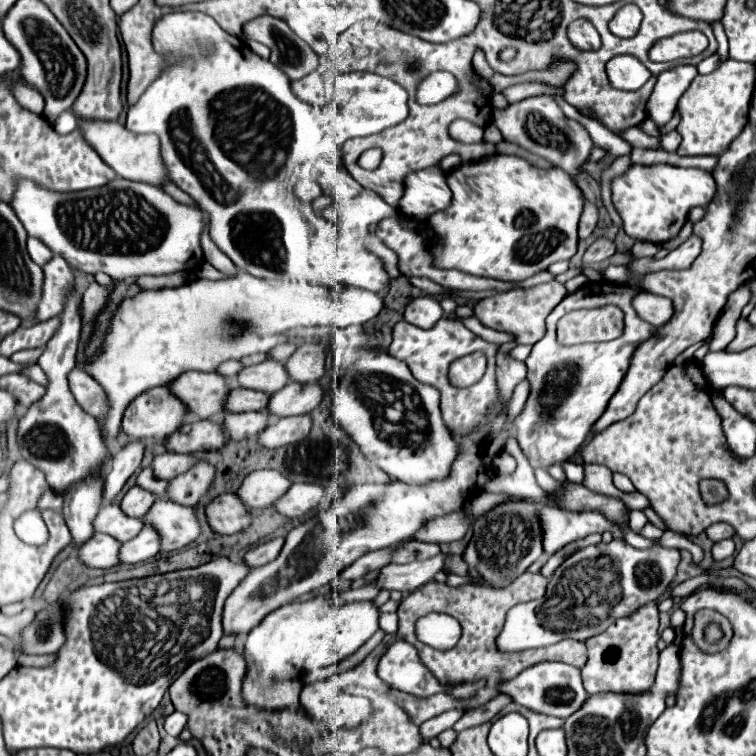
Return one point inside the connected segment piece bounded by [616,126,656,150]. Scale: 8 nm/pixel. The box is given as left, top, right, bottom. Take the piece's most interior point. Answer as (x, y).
(636, 136)

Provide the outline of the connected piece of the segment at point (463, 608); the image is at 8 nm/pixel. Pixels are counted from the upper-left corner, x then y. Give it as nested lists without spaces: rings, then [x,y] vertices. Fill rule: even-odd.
[[[524,572],[522,576],[518,576],[510,586],[506,588],[492,588],[492,586],[446,586],[440,584],[436,580],[424,584],[422,588],[410,592],[398,607],[399,627],[395,634],[386,635],[382,643],[364,658],[356,668],[340,674],[340,676],[332,676],[328,680],[328,688],[344,688],[350,684],[358,684],[358,686],[366,686],[366,688],[388,688],[390,694],[396,694],[396,702],[400,704],[400,708],[404,708],[404,712],[408,712],[408,716],[412,718],[412,722],[424,722],[428,718],[434,718],[450,708],[476,708],[486,704],[490,698],[494,698],[498,694],[498,684],[504,680],[510,680],[512,676],[518,676],[524,668],[538,664],[540,660],[560,660],[560,662],[568,662],[576,668],[582,668],[584,662],[588,660],[588,652],[586,652],[586,644],[578,642],[578,640],[562,640],[556,646],[548,646],[546,650],[524,650],[524,652],[500,652],[496,648],[496,636],[500,634],[502,626],[504,626],[504,618],[506,612],[520,604],[520,602],[530,602],[536,598],[542,598],[546,594],[546,584],[548,580],[542,574],[530,574]],[[430,612],[452,612],[452,616],[460,622],[462,626],[462,638],[458,640],[458,644],[452,650],[436,650],[430,648],[428,644],[422,644],[414,634],[414,624],[418,618],[430,614]],[[396,639],[408,640],[410,644],[414,644],[418,648],[420,660],[422,664],[436,674],[436,678],[440,680],[440,684],[444,686],[458,686],[458,684],[466,684],[466,682],[478,682],[482,678],[486,678],[486,686],[480,688],[474,696],[470,698],[454,698],[446,692],[438,694],[438,696],[430,696],[430,698],[416,698],[416,696],[408,696],[408,694],[398,694],[396,690],[390,690],[390,686],[386,686],[378,674],[376,674],[376,664],[378,658],[386,652],[388,646]]]

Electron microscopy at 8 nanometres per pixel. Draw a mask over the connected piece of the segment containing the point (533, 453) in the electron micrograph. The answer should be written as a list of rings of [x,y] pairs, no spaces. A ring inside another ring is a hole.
[[[590,282],[580,290],[568,294],[546,318],[546,334],[532,348],[532,354],[526,360],[528,366],[528,382],[532,386],[530,398],[522,410],[522,414],[514,420],[516,440],[530,462],[532,468],[548,468],[558,462],[566,462],[574,452],[582,446],[586,434],[592,430],[596,420],[606,410],[608,400],[616,392],[618,384],[628,370],[628,362],[636,344],[646,340],[654,328],[640,320],[630,306],[634,292],[640,292],[634,284],[616,286],[612,282]],[[606,304],[614,304],[624,312],[624,332],[620,338],[598,344],[576,344],[576,346],[558,346],[556,342],[556,322],[580,308],[600,308]]]

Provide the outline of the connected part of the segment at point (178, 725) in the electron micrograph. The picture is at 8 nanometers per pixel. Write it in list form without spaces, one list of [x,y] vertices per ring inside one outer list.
[[[172,712],[164,720],[164,729],[170,736],[178,736],[186,728],[186,722],[188,722],[188,716],[184,716],[182,712]]]

